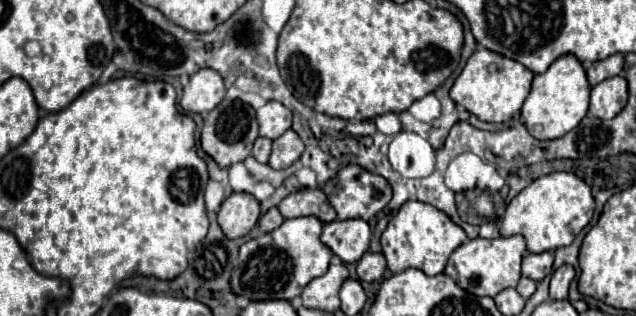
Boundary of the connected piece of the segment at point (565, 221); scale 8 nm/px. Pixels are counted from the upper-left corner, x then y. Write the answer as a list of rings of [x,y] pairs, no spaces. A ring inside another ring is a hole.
[[[553,172],[533,180],[509,202],[499,232],[501,236],[521,234],[527,240],[527,250],[531,254],[541,254],[559,246],[569,246],[573,238],[591,222],[593,210],[595,202],[591,188],[581,178],[571,172]]]

